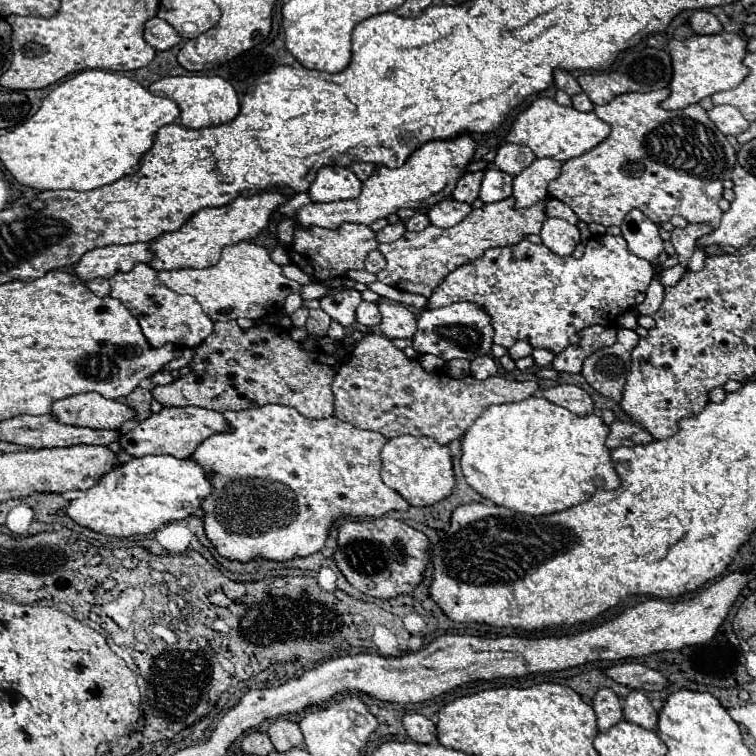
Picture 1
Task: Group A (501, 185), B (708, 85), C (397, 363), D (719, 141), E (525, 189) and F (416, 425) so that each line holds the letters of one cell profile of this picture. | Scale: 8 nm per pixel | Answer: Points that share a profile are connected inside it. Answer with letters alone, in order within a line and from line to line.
A
B
C F
D
E

